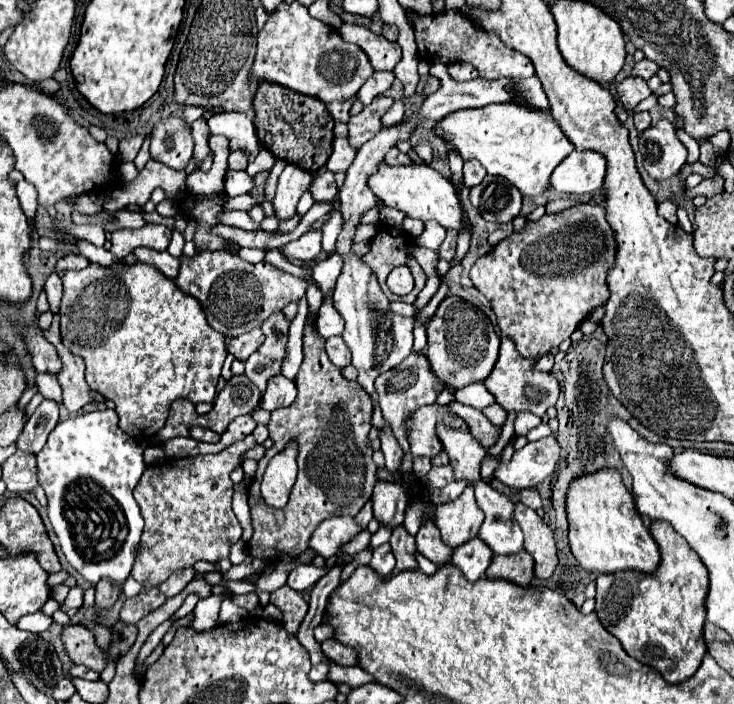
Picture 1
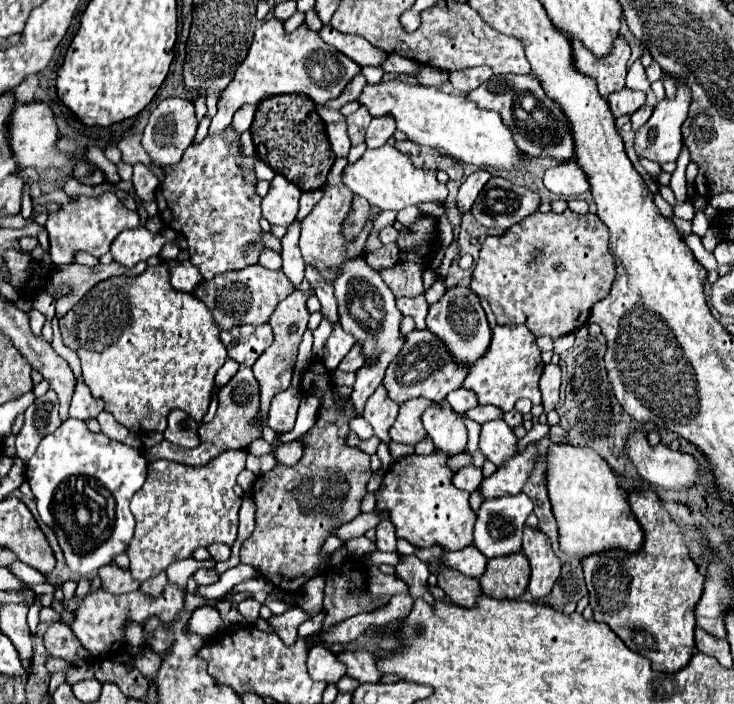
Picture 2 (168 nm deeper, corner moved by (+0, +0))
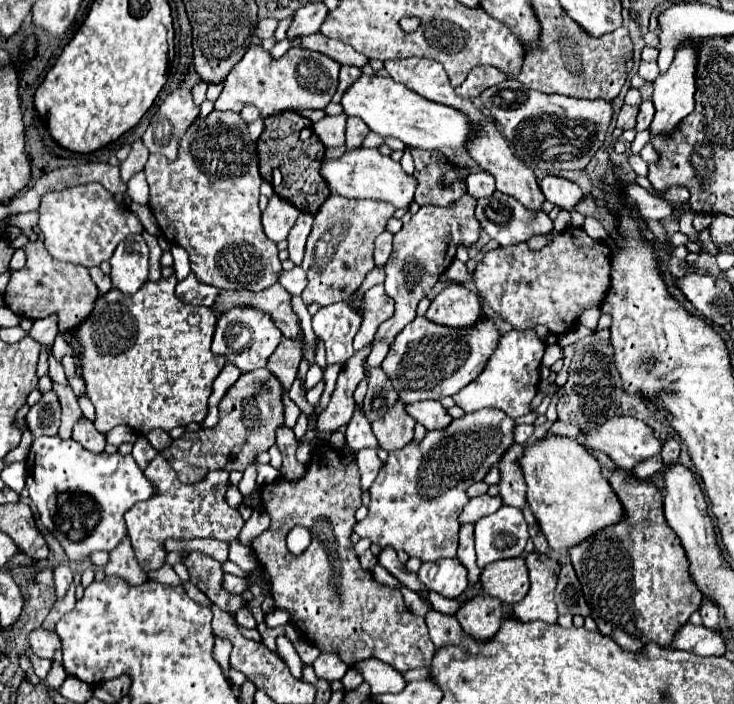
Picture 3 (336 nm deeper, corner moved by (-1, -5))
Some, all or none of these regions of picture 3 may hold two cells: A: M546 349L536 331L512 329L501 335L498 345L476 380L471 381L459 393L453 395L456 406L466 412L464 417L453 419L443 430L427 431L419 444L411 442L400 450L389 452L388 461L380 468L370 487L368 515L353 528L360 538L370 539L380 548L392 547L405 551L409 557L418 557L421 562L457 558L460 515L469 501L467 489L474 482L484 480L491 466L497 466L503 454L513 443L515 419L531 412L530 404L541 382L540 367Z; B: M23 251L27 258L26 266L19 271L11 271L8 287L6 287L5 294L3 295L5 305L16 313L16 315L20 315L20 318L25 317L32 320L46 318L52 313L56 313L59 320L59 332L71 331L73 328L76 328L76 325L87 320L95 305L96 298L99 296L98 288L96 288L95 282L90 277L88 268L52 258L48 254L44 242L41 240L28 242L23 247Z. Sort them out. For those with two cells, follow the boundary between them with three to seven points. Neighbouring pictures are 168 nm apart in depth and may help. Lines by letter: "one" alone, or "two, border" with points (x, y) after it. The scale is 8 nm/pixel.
A: two, border (466, 414), (480, 408), (495, 407), (514, 419)
B: one

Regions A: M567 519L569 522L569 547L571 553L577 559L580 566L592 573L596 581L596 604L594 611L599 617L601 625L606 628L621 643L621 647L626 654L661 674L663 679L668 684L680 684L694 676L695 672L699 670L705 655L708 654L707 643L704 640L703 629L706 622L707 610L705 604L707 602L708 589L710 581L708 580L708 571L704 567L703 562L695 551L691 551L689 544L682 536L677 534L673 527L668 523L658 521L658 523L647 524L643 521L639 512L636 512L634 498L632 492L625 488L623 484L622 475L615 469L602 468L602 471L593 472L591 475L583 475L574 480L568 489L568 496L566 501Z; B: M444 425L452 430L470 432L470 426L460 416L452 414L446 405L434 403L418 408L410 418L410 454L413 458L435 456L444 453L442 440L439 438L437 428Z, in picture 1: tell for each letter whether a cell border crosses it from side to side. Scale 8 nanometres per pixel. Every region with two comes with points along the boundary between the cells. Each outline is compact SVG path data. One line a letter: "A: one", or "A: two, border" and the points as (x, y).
A: two, border (649, 524), (650, 534), (660, 553), (660, 562), (651, 574), (622, 570), (594, 577)
B: one

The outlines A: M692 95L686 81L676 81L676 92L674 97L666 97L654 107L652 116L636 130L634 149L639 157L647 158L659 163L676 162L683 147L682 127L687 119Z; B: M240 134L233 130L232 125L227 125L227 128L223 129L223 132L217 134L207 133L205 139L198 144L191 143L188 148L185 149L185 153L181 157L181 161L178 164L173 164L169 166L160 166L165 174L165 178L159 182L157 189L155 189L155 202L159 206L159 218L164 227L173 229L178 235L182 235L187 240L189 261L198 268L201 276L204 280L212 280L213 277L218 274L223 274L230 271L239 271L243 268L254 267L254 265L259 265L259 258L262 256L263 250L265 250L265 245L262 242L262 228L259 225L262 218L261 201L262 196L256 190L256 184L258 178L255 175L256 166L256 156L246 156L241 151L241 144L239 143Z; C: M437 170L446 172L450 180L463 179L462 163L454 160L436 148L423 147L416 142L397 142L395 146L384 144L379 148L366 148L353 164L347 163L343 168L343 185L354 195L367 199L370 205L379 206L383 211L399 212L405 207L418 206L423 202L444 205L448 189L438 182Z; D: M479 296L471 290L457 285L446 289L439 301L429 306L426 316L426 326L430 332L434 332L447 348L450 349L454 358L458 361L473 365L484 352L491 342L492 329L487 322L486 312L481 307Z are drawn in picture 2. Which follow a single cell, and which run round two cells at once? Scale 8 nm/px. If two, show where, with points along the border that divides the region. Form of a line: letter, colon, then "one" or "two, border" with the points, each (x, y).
A: one
B: one
C: two, border (394, 147), (404, 153), (417, 167), (435, 172)
D: one

